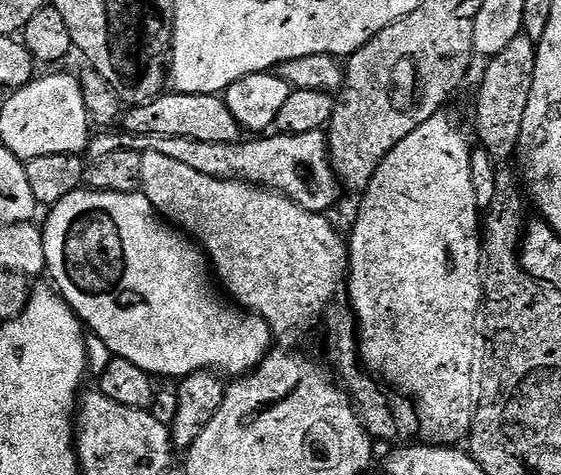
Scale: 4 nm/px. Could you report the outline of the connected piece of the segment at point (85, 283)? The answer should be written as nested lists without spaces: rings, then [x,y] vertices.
[[[81,188],[70,192],[70,196],[66,196],[66,200],[58,200],[58,204],[51,207],[47,214],[48,219],[42,222],[44,243],[46,244],[47,273],[49,275],[52,273],[53,280],[51,279],[51,281],[60,297],[68,303],[68,307],[80,317],[81,322],[91,333],[93,330],[104,341],[109,355],[130,360],[130,364],[142,368],[149,376],[161,374],[164,378],[182,380],[186,375],[193,374],[196,370],[213,370],[224,376],[229,376],[228,374],[243,376],[248,371],[255,370],[260,365],[260,361],[273,349],[272,329],[268,327],[266,320],[262,320],[257,314],[252,314],[239,305],[233,304],[227,297],[220,298],[221,291],[215,285],[212,287],[208,283],[210,263],[204,251],[187,234],[161,218],[150,204],[148,197],[142,192],[127,194],[126,192],[106,192],[105,190]]]

